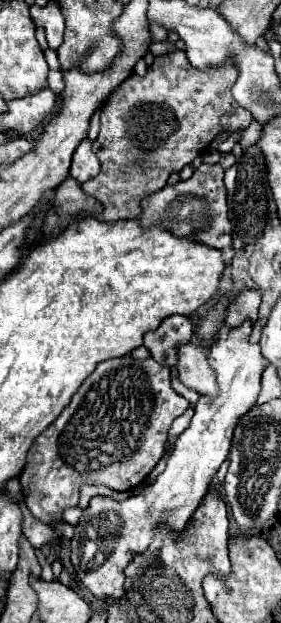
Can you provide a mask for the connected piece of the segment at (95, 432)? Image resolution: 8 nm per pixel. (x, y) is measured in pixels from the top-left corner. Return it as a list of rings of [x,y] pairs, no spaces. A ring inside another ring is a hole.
[[[120,356],[98,364],[98,368],[82,382],[56,422],[52,422],[28,450],[26,466],[20,474],[26,506],[38,520],[48,524],[52,518],[60,520],[64,508],[78,506],[82,484],[102,484],[114,492],[130,492],[160,462],[164,442],[168,440],[168,428],[180,414],[186,412],[188,406],[188,400],[170,388],[170,368],[152,358],[134,360],[130,356]]]

